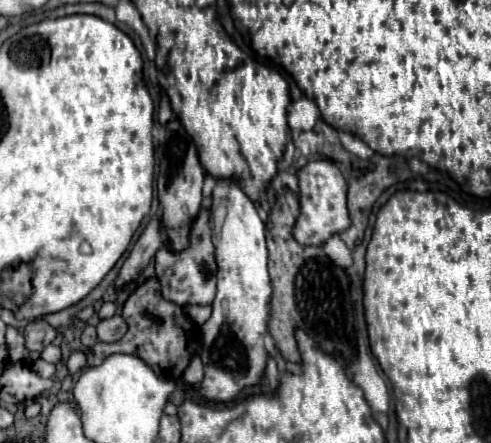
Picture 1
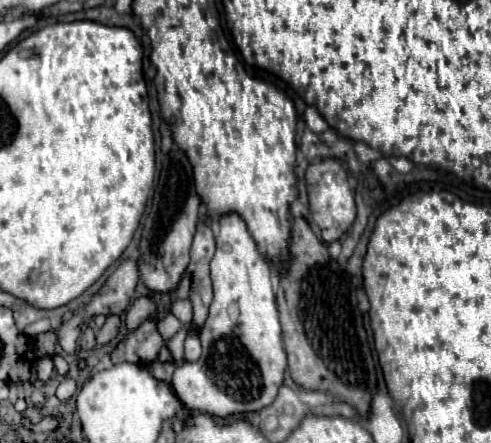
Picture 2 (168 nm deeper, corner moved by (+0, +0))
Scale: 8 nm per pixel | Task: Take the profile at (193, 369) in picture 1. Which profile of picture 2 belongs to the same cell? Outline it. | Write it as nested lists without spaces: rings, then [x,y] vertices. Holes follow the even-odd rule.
[[[190,334],[186,338],[186,344],[184,344],[184,360],[186,362],[196,362],[200,358],[200,340],[198,336]]]

